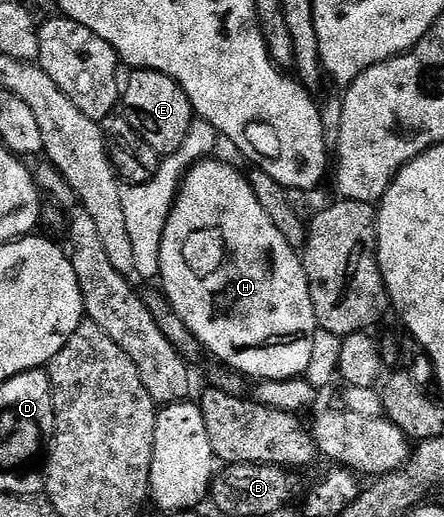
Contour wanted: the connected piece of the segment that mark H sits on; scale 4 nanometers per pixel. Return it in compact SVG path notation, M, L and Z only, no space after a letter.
M207 158L199 161L186 173L178 191L174 208L170 212L167 225L164 227L163 242L160 244L159 270L160 288L165 292L174 313L188 326L190 333L197 338L199 345L206 348L218 360L223 360L225 367L239 376L249 378L251 381L260 380L293 380L301 377L306 371L308 362L312 362L312 342L319 332L318 319L312 306L312 294L308 290L308 278L304 274L301 255L286 241L284 234L272 226L272 218L264 214L264 206L256 202L256 194L252 190L249 179L242 176L230 164L225 164L217 158Z

